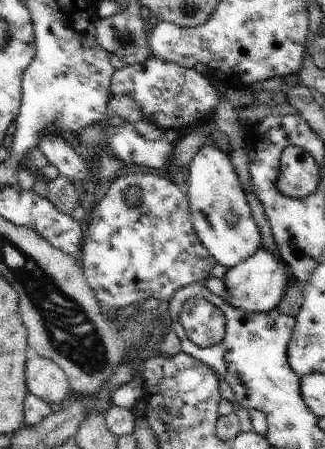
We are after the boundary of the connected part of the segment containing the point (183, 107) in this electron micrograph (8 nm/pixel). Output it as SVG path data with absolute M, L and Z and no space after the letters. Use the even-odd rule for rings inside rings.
M149 56L143 63L133 64L132 66L123 66L120 70L115 70L112 75L110 91L113 95L123 95L124 93L134 93L136 102L141 104L146 121L154 123L159 128L170 129L175 125L180 125L181 129L192 128L200 120L213 117L215 108L222 100L222 95L217 91L214 85L211 84L210 78L199 73L195 68L180 66L179 64L163 61L155 56Z

